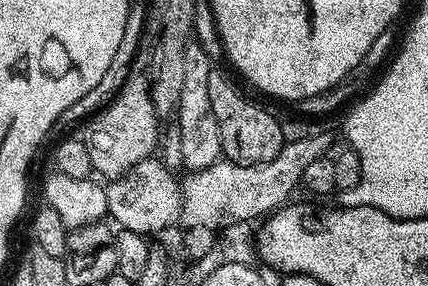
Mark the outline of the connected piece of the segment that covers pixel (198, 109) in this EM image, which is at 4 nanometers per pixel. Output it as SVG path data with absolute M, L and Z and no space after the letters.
M189 44L185 48L183 63L183 80L180 105L174 122L181 128L182 160L189 171L206 170L218 161L221 161L220 129L218 120L214 116L214 108L210 104L210 76L214 66L208 59L208 54L200 46Z

